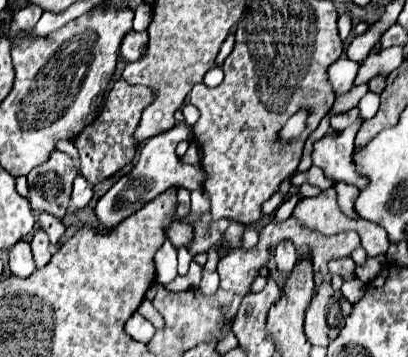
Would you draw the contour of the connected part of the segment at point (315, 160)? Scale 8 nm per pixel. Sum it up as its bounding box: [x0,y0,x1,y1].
[312,128,364,186]

